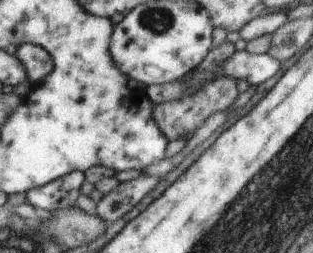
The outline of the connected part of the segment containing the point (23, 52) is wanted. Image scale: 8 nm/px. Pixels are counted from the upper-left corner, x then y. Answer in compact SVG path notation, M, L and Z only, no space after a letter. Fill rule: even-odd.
M25 42L19 44L16 55L26 66L29 81L35 84L43 82L55 68L53 55L41 45Z

